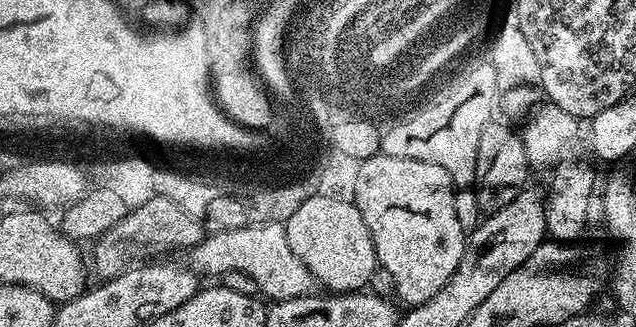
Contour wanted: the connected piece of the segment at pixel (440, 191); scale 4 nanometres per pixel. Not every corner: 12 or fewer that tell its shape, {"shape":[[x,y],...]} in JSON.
{"shape":[[378,153],[353,203],[406,307],[468,236],[448,171]]}

